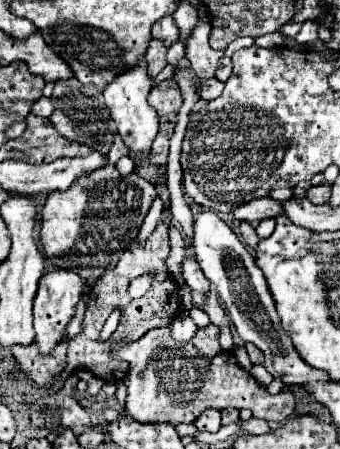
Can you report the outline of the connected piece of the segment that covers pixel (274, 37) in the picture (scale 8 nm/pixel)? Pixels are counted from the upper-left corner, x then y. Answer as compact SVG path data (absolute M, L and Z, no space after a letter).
M276 31L276 33L272 33L272 35L264 35L264 37L258 37L258 39L254 39L254 43L256 43L258 47L276 49L276 47L284 47L284 43L286 43L286 37L284 37L284 35L280 35L280 33Z

